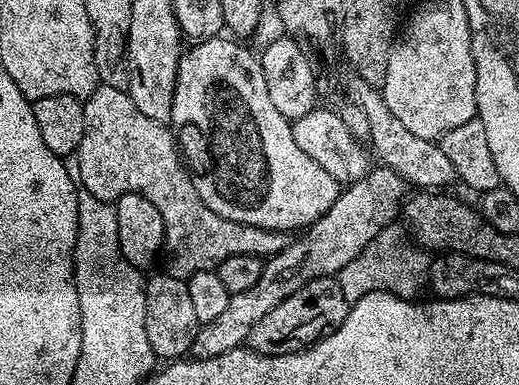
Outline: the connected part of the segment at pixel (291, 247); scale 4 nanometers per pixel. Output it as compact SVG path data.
M385 166L371 167L364 178L357 180L355 184L345 185L339 191L336 202L332 202L330 209L315 224L310 225L294 238L295 241L293 239L288 242L284 250L280 250L263 263L259 280L249 290L231 296L228 306L220 313L220 318L199 327L189 355L193 359L203 360L204 358L216 358L216 354L228 354L228 350L233 348L243 347L249 341L252 326L256 326L256 322L260 322L260 318L264 318L264 314L270 313L275 306L280 306L280 302L284 302L284 298L292 298L292 294L296 294L296 290L300 290L300 286L308 286L308 282L312 282L316 278L337 277L338 272L344 270L344 266L348 266L348 262L352 262L352 258L356 258L356 254L360 254L360 250L364 250L364 246L368 246L368 242L372 242L372 238L380 235L383 228L391 227L397 221L394 220L397 216L399 219L404 208L404 201L408 196L406 190L408 190L408 184L402 180L400 174L396 174L391 168Z

